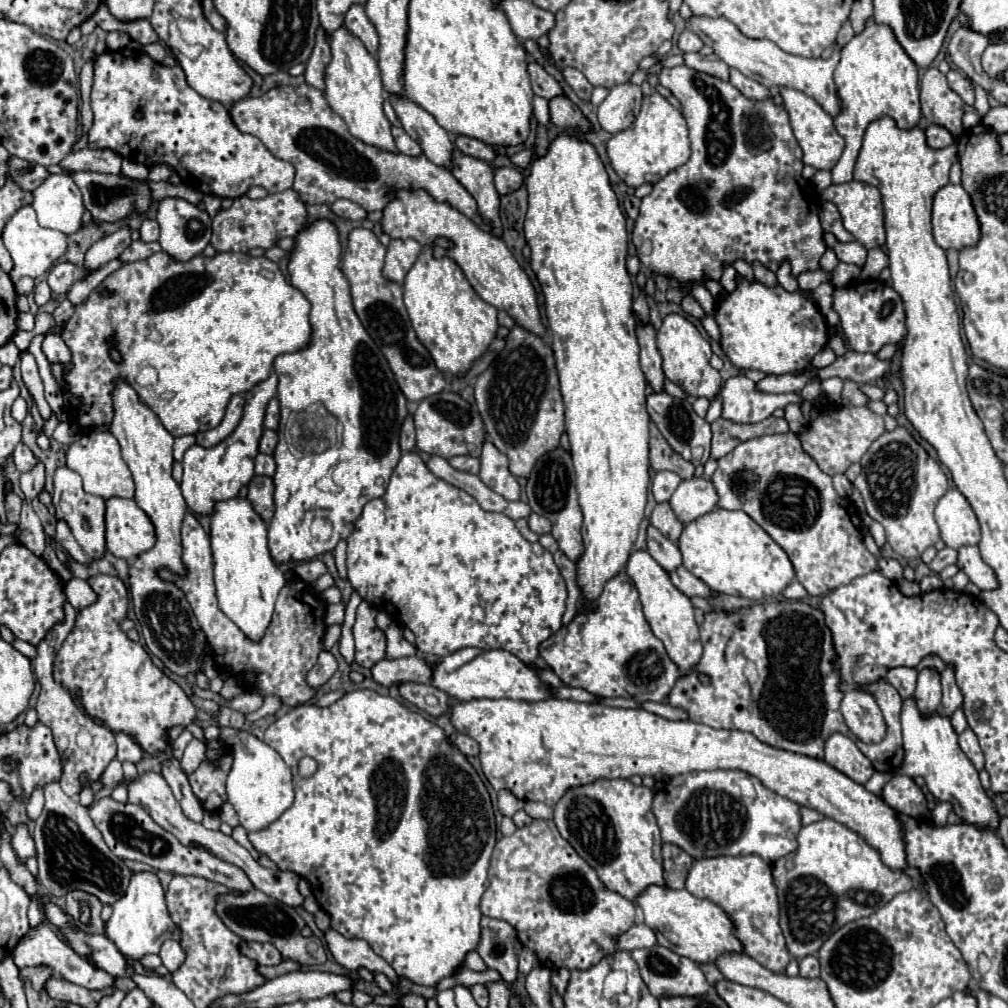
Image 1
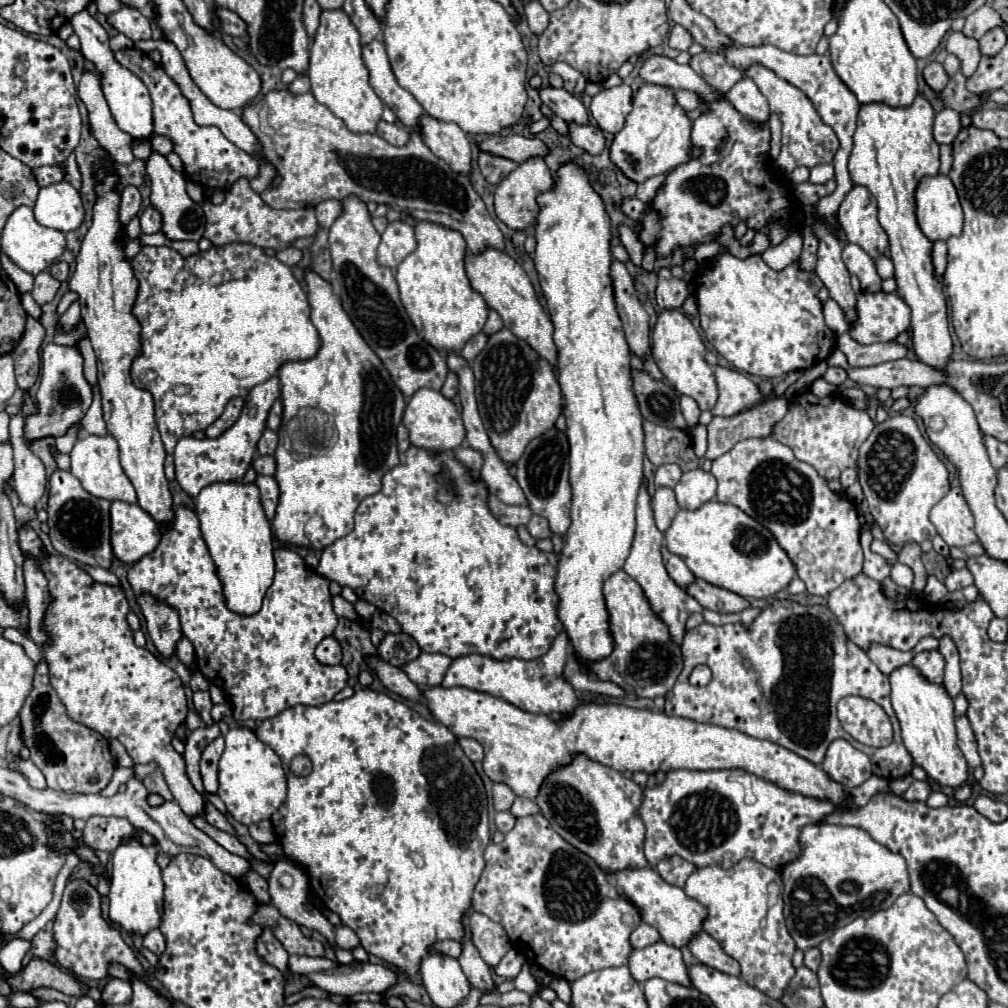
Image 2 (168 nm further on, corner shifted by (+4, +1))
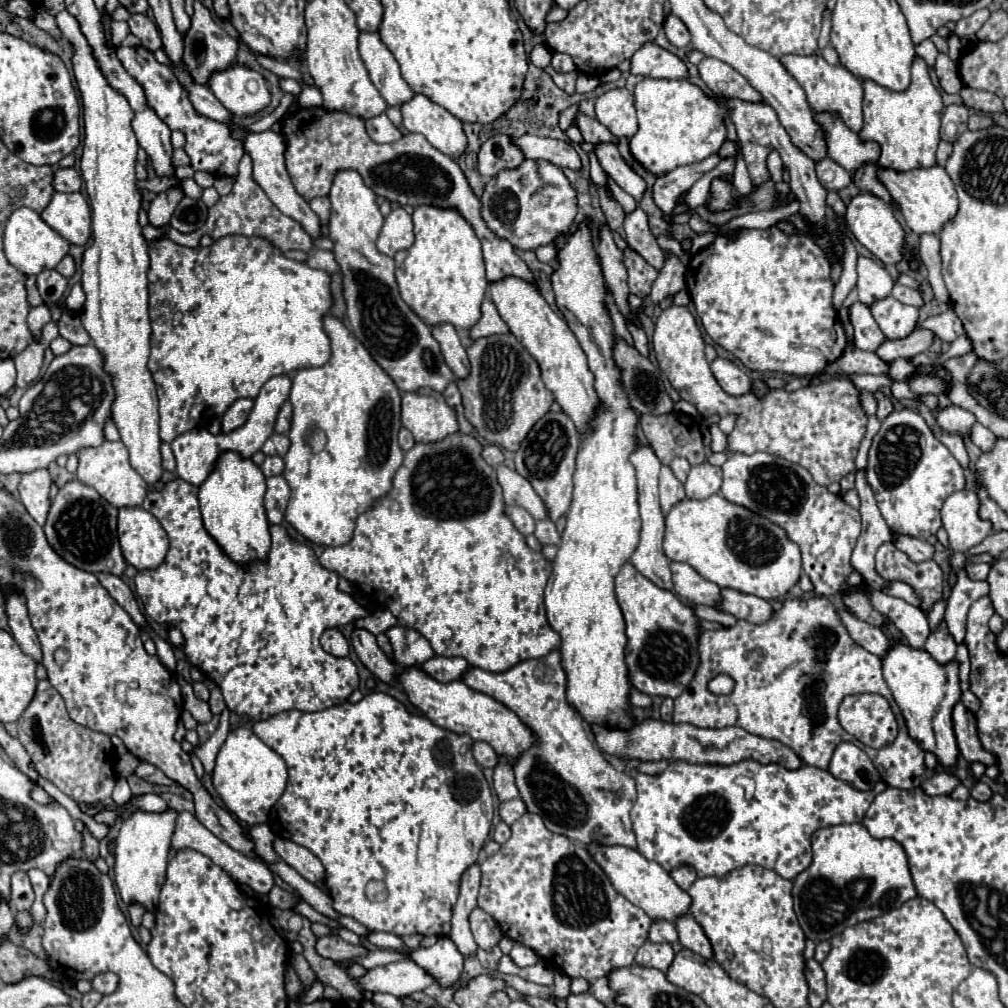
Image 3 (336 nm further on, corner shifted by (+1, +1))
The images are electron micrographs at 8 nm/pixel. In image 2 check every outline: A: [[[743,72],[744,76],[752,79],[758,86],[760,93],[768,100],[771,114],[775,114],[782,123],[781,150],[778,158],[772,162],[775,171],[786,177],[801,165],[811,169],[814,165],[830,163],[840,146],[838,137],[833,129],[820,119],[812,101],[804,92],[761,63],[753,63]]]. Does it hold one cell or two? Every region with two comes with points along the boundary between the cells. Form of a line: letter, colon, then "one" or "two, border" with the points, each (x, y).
A: one

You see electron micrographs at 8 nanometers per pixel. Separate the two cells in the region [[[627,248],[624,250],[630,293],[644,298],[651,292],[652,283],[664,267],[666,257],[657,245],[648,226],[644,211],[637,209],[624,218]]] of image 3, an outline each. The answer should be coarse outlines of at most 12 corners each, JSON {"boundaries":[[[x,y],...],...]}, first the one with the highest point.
{"boundaries":[[[637,206],[624,218],[628,247],[660,272],[666,257]],[[628,246],[630,293],[647,297],[659,272]]]}

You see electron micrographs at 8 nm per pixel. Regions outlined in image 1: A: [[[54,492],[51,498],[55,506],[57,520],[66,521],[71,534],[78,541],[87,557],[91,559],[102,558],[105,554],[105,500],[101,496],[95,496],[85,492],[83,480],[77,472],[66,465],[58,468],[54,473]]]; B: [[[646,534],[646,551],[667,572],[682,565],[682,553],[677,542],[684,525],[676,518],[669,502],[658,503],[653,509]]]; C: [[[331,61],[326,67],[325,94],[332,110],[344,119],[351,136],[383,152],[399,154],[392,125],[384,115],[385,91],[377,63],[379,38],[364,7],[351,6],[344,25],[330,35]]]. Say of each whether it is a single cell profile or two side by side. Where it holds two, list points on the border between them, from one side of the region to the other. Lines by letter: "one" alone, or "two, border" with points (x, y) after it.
A: one
B: two, border (650, 525), (653, 525), (665, 537), (676, 543)
C: two, border (343, 26), (360, 42), (376, 57)

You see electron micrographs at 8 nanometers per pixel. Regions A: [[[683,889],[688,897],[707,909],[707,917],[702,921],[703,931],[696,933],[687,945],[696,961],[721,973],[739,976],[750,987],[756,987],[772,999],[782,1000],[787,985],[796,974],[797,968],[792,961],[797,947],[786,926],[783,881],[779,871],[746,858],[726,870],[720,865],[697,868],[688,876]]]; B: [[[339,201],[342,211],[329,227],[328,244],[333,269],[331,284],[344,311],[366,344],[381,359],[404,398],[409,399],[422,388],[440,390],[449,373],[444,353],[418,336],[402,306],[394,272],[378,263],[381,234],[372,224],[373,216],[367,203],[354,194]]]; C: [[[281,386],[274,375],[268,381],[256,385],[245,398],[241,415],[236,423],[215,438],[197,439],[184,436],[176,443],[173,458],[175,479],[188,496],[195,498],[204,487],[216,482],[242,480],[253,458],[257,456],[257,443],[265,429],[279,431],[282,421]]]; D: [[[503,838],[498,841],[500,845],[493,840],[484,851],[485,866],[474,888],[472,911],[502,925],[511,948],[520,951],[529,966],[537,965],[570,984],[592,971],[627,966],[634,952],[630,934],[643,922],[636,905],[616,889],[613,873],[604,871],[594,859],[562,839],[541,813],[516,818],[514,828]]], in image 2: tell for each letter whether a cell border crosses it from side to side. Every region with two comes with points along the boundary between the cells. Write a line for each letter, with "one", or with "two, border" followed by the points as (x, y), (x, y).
A: two, border (703, 931), (707, 932), (739, 965), (739, 976)
B: one
C: two, border (280, 398), (271, 405), (268, 411), (265, 423), (267, 427)
D: one

